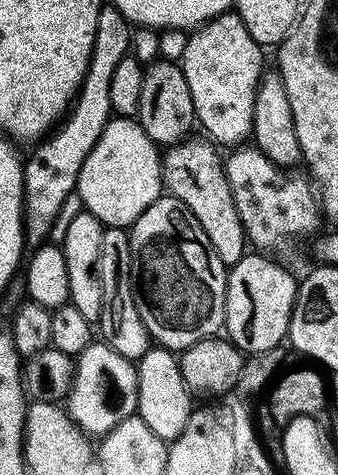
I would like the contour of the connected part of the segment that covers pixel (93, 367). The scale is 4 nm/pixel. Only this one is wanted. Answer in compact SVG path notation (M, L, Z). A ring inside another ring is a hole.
M102 341L91 342L75 359L75 376L65 400L67 414L88 436L103 437L119 422L136 414L138 405L139 372L136 364L121 357L121 353Z

